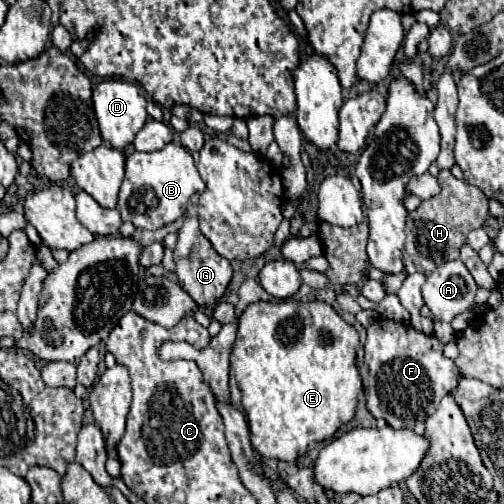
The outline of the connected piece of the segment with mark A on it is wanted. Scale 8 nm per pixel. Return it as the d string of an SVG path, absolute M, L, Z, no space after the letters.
M452 260L436 268L426 278L422 296L434 320L450 322L460 312L470 310L476 290L472 274L460 260Z

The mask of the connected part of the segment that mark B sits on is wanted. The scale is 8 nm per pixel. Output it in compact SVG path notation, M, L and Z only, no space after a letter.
M170 142L158 152L134 152L126 158L126 174L116 208L122 214L122 220L132 222L136 228L158 230L184 216L190 202L194 202L204 188L190 152L184 152L184 146Z

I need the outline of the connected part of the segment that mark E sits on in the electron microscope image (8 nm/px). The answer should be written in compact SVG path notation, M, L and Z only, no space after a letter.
M288 299L279 302L260 301L246 306L246 310L242 312L240 322L238 322L238 338L236 338L232 356L230 356L230 396L232 396L232 404L236 404L236 408L246 412L250 442L262 458L276 458L276 460L284 460L284 462L294 462L296 458L306 454L306 450L312 442L324 442L324 440L332 438L334 432L342 424L352 420L356 404L358 404L359 392L363 392L361 376L356 368L356 346L358 346L358 332L350 324L346 324L336 314L336 310L326 302L318 300L296 302L296 300Z

